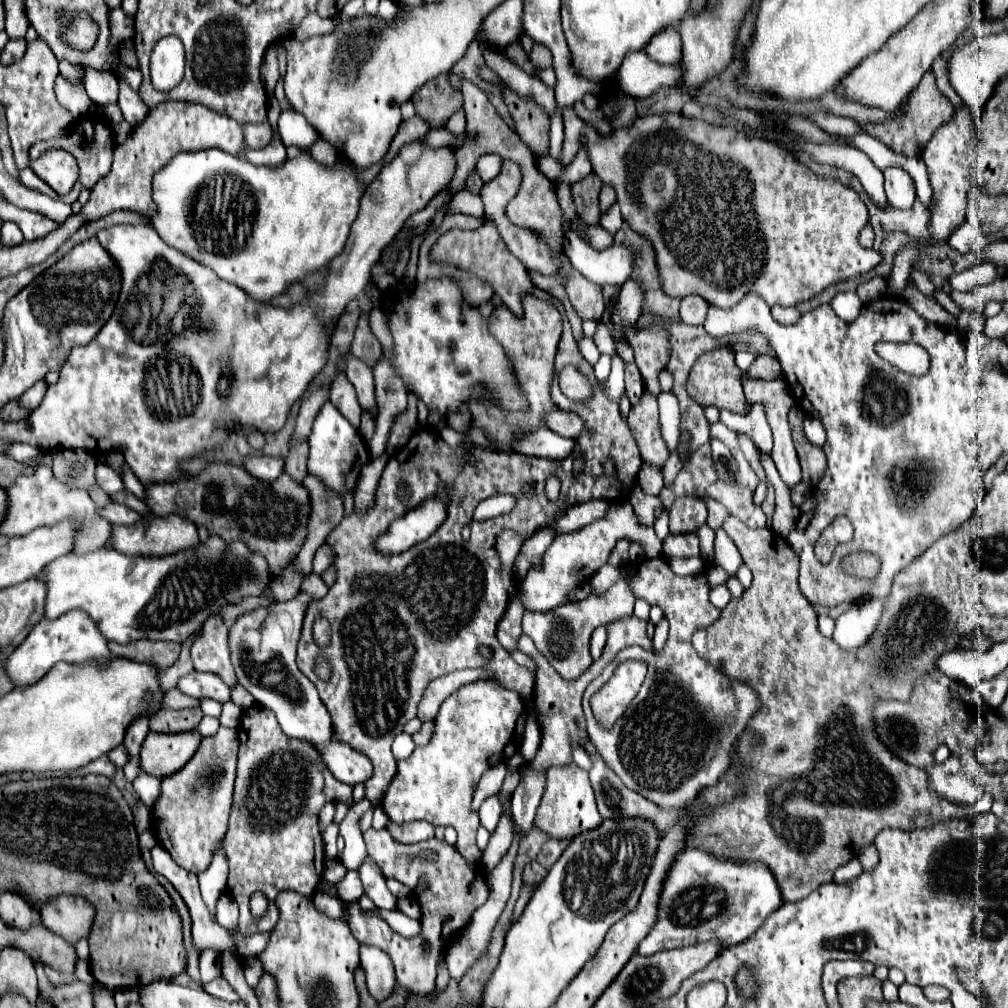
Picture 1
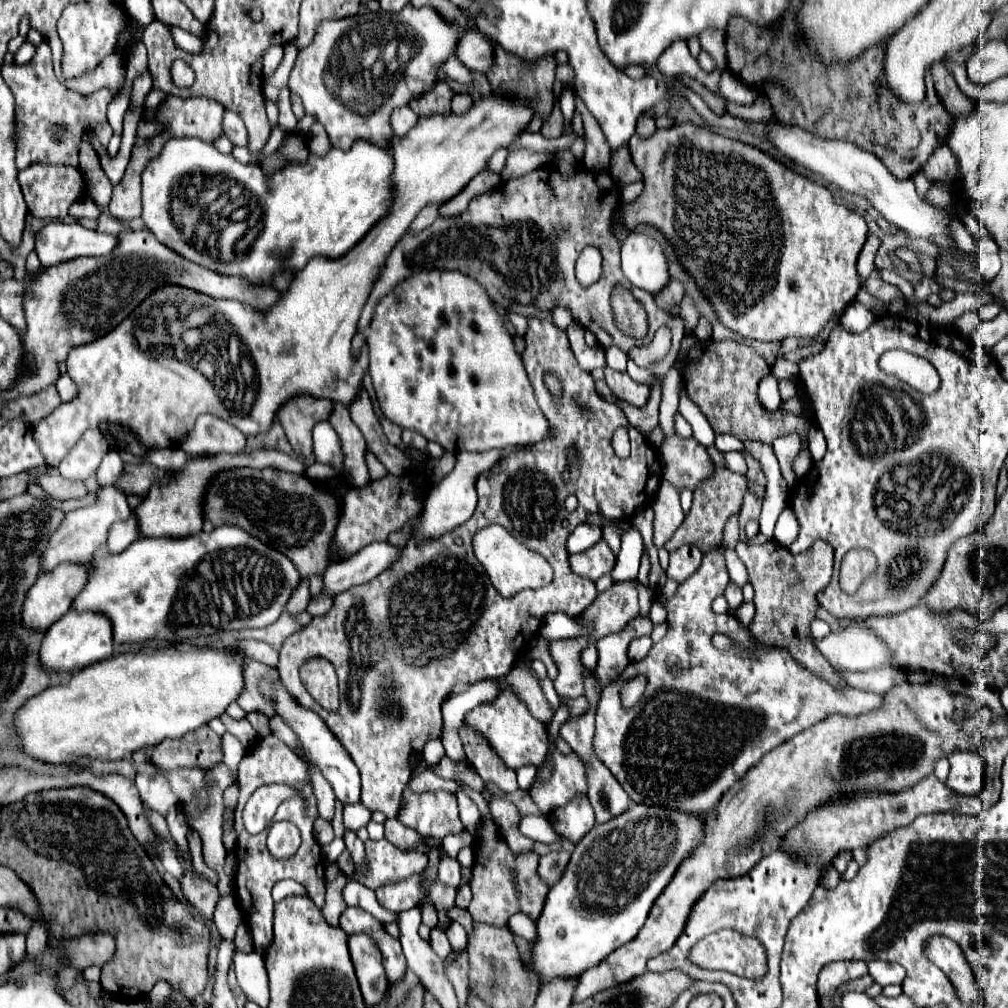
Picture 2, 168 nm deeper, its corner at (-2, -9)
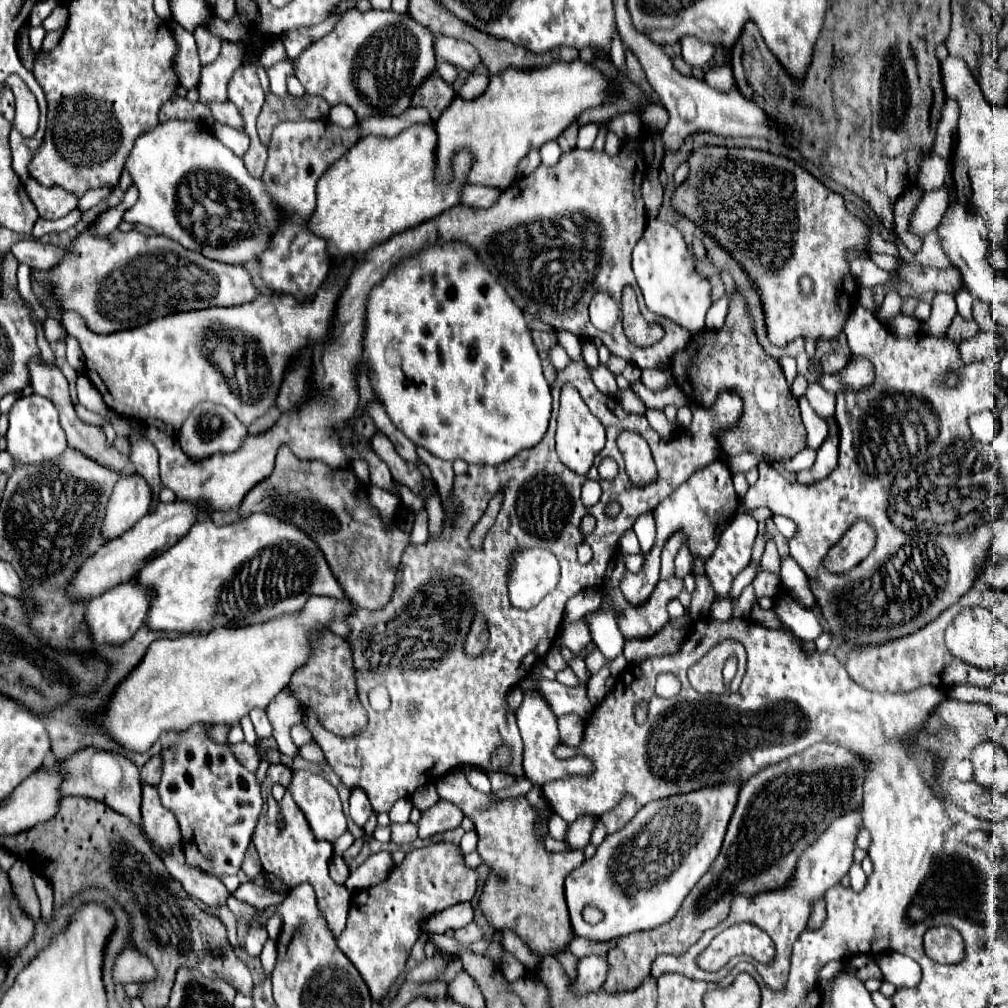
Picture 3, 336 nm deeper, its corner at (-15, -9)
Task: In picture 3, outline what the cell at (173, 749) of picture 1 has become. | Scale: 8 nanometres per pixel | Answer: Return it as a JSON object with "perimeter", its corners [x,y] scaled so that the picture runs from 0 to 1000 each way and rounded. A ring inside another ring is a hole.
{"perimeter":[[[148,779],[142,781],[140,824],[154,844],[170,846],[170,842],[180,834],[178,816],[174,809],[160,799],[156,783]]]}

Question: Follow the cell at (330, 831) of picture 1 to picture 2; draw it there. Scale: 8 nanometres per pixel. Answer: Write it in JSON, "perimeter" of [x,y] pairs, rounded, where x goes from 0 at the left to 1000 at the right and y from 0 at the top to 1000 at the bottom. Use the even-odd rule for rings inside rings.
{"perimeter":[[[357,795],[341,801],[341,824],[355,824],[357,820],[365,818],[365,814],[367,814],[367,805]]]}

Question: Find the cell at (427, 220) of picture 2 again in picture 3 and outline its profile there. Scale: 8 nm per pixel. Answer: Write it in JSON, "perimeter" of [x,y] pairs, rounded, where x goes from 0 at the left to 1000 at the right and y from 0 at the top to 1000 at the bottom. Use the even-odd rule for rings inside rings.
{"perimeter":[[[463,184],[459,188],[457,201],[459,203],[465,203],[465,205],[487,205],[495,197],[495,193],[497,193],[497,188],[491,188],[491,186]]]}

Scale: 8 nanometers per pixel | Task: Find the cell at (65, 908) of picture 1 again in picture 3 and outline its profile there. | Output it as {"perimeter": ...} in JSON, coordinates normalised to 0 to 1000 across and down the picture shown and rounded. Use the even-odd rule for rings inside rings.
{"perimeter":[[[128,939],[120,945],[120,949],[114,955],[112,971],[116,977],[122,975],[150,975],[154,973],[154,959],[150,953],[140,947],[136,941]]]}

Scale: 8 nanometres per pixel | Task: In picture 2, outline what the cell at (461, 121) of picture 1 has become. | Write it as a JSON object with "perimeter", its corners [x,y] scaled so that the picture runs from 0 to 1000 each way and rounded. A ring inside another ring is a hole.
{"perimeter":[[[452,94],[448,98],[448,110],[450,112],[460,112],[462,108],[466,108],[466,104],[468,104],[468,96],[466,94]]]}

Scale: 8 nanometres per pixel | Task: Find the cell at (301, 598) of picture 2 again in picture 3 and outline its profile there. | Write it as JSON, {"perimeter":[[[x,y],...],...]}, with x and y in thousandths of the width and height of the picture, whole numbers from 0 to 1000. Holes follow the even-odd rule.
{"perimeter":[[[320,626],[314,634],[313,648],[309,650],[307,658],[295,666],[287,676],[287,686],[297,695],[297,701],[303,705],[311,705],[316,717],[332,727],[334,731],[346,733],[352,731],[364,719],[364,707],[354,691],[354,678],[352,678],[352,662],[350,662],[350,648],[344,634],[334,632],[326,626]]]}

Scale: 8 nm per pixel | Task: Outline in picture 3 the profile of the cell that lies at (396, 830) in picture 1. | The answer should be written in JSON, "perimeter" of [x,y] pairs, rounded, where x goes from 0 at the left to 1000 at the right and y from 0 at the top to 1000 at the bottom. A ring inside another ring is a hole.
{"perimeter":[[[388,816],[388,834],[394,838],[406,838],[414,832],[414,818],[410,816]]]}

